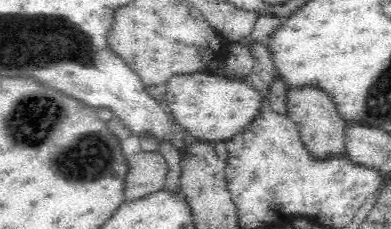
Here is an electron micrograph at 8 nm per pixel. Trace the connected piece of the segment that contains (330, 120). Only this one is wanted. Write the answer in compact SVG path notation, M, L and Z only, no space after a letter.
M315 88L288 90L288 115L289 119L297 126L299 138L307 154L317 161L346 155L344 135L346 123L339 118L335 104L329 94Z

